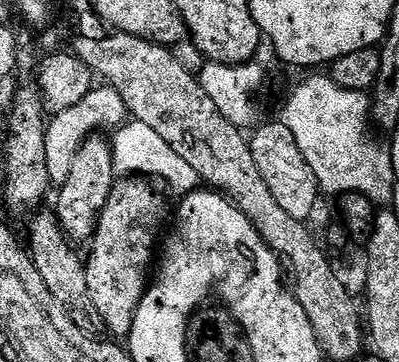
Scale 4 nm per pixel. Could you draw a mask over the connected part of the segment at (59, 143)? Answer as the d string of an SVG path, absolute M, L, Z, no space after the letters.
M109 85L95 86L72 109L64 109L57 112L46 125L46 158L48 160L48 177L51 184L61 185L68 181L68 173L72 173L72 161L76 161L76 155L84 145L86 139L91 138L101 127L117 129L127 122L128 110L124 97Z

